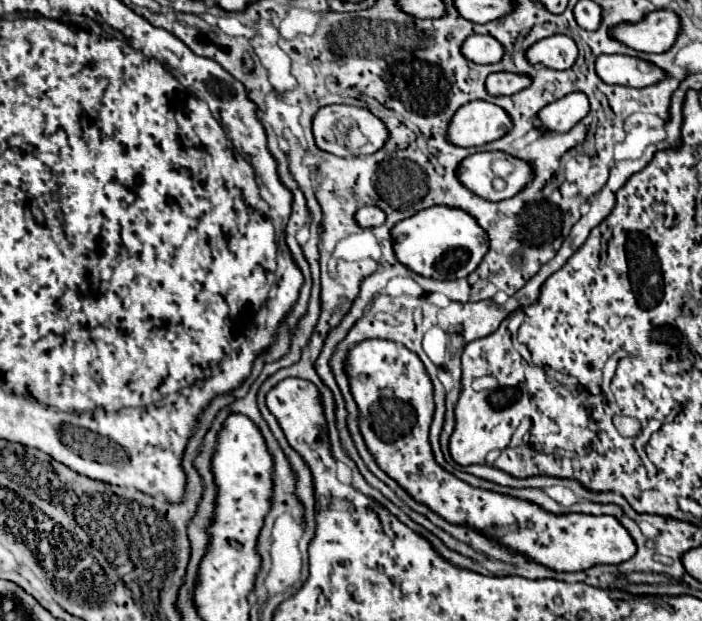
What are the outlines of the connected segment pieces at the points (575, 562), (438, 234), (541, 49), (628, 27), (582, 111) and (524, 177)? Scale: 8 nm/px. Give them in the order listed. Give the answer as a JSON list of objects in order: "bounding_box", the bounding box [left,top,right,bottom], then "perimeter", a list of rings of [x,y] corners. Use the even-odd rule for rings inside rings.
[{"bounding_box":[345,339,637,571],"perimeter":[[[365,339],[349,349],[345,357],[345,373],[349,379],[349,387],[353,393],[353,399],[359,409],[359,429],[365,439],[365,445],[369,453],[373,455],[375,463],[391,477],[395,479],[415,501],[427,505],[431,511],[435,511],[439,517],[453,525],[467,525],[475,529],[477,533],[485,535],[487,539],[515,551],[521,555],[527,555],[527,559],[545,565],[553,571],[585,571],[595,565],[617,565],[627,559],[631,559],[637,551],[631,535],[617,523],[615,517],[609,515],[583,515],[583,513],[569,513],[569,515],[553,515],[543,511],[541,507],[533,507],[533,503],[525,503],[515,497],[499,495],[485,489],[475,489],[467,485],[465,481],[459,481],[451,473],[443,471],[431,453],[429,445],[429,425],[433,419],[433,385],[429,375],[423,369],[423,363],[417,355],[413,355],[407,347],[401,347],[399,343],[389,343],[385,339]]]},{"bounding_box":[391,207,489,281],"perimeter":[[[429,207],[405,221],[399,221],[391,229],[391,239],[399,263],[421,277],[433,277],[437,281],[467,277],[475,271],[489,249],[485,233],[477,227],[477,221],[471,215],[465,215],[465,211],[451,207]]]},{"bounding_box":[525,35,577,69],"perimeter":[[[551,35],[533,43],[525,57],[531,65],[545,65],[549,69],[569,69],[577,59],[577,45],[567,35]]]},{"bounding_box":[609,11,677,53],"perimeter":[[[653,11],[637,23],[619,23],[611,27],[609,37],[635,51],[663,53],[677,39],[677,15],[671,11]]]},{"bounding_box":[539,93,589,133],"perimeter":[[[569,93],[565,99],[545,105],[539,113],[539,127],[549,133],[565,133],[589,113],[589,101],[581,93]]]},{"bounding_box":[457,151,533,201],"perimeter":[[[491,151],[491,153],[473,153],[465,157],[457,169],[457,177],[471,193],[487,201],[503,201],[517,195],[517,191],[521,191],[533,179],[533,173],[525,161],[505,155],[501,151]],[[495,159],[505,159],[507,163],[511,163],[511,171],[503,177],[495,175],[493,171]]]}]

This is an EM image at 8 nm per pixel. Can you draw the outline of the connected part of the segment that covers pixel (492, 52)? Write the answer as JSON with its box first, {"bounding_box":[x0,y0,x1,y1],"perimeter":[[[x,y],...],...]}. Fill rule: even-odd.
{"bounding_box":[461,35,503,65],"perimeter":[[[489,35],[467,37],[461,45],[461,53],[463,53],[465,59],[469,59],[473,63],[479,63],[479,65],[497,63],[503,55],[501,43],[497,43],[495,39],[489,39]]]}

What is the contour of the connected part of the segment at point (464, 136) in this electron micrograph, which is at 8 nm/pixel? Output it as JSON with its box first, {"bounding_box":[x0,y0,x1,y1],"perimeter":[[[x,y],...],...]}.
{"bounding_box":[447,101,513,147],"perimeter":[[[473,101],[457,109],[447,127],[447,139],[457,147],[479,147],[503,137],[509,127],[513,123],[501,107],[487,101]]]}

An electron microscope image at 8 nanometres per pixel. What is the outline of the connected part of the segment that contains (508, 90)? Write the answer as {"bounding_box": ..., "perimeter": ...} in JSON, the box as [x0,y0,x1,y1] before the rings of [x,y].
{"bounding_box":[485,73,531,95],"perimeter":[[[491,73],[485,81],[485,89],[489,95],[513,95],[521,89],[525,89],[531,83],[525,75],[515,73]]]}

